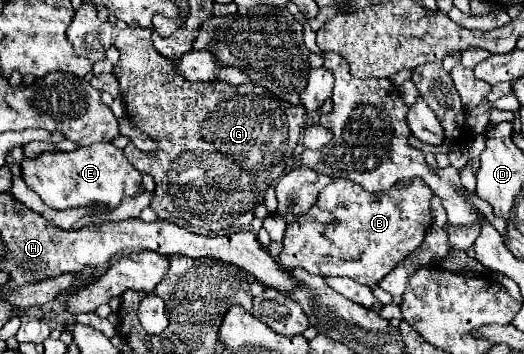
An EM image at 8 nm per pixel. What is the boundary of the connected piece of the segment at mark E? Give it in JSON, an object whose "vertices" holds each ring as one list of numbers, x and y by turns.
{"vertices":[[93,143,69,153,47,151,35,159,23,159,21,169,27,187,33,189,41,201,53,209,93,205,115,209,123,197,135,197,141,193,143,175,127,161,123,149,117,149,113,143]]}

